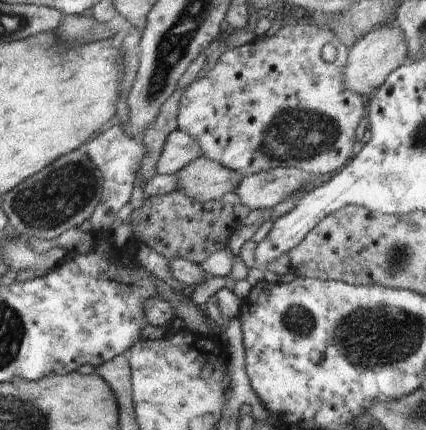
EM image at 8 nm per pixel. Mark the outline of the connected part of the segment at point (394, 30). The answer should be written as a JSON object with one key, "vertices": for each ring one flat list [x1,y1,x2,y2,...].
{"vertices":[[395,20,389,26,381,26,361,37,351,46,349,64,345,64,345,88,357,92,359,96,372,95,377,92,390,75,400,68,408,59,408,44,403,40,403,32]]}

